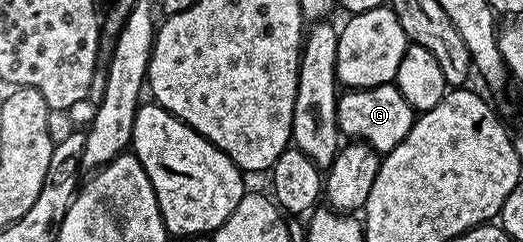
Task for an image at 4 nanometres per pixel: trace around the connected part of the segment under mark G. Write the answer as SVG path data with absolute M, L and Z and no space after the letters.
M393 83L371 89L352 89L343 92L338 99L338 130L341 136L371 145L380 155L391 153L406 138L415 120L416 110Z

